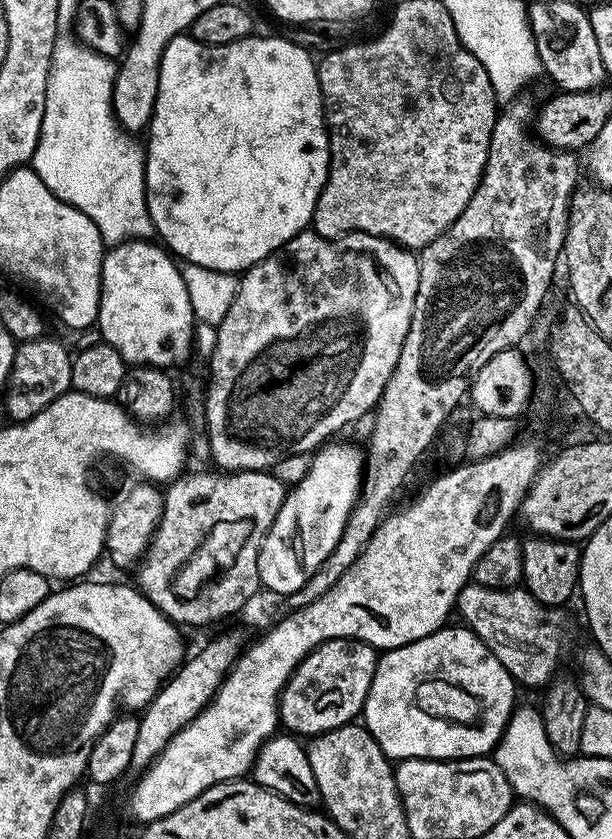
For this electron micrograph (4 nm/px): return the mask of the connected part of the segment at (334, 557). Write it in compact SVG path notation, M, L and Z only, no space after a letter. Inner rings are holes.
M517 98L505 103L502 111L497 115L494 122L494 130L490 134L490 146L486 154L484 173L474 190L474 194L470 198L470 202L466 202L466 210L462 210L462 214L458 214L456 221L438 238L434 238L434 242L430 242L419 253L420 273L418 274L418 284L424 284L424 288L418 288L418 292L424 292L424 296L420 296L420 300L414 298L414 314L410 318L410 330L406 334L406 342L402 342L402 354L398 354L398 366L394 366L394 374L390 374L390 382L386 382L386 386L380 395L380 400L375 406L374 415L371 417L371 420L373 419L372 437L368 440L368 448L366 447L364 479L360 485L360 497L356 499L356 505L352 508L350 518L342 530L342 538L338 538L338 546L334 546L334 550L326 558L326 562L322 562L322 566L318 566L315 574L298 591L291 592L286 597L286 604L289 604L287 606L289 609L295 610L306 606L310 602L314 602L318 598L322 598L322 594L326 594L326 590L330 590L330 586L334 586L334 582L338 582L338 578L342 578L342 574L346 574L346 570L350 570L350 566L354 566L358 554L362 554L362 550L366 550L370 538L376 532L376 527L381 524L386 513L393 507L391 504L392 499L396 496L396 491L407 482L408 475L412 472L412 467L420 460L420 455L431 444L433 447L437 443L438 437L442 432L440 427L447 422L448 415L459 406L460 399L463 396L465 399L469 395L472 379L478 374L478 370L482 370L482 366L486 366L486 362L490 362L490 358L494 358L494 354L519 345L518 342L531 330L532 324L536 320L536 314L554 276L552 260L548 256L559 257L564 251L564 239L568 229L568 202L572 198L572 193L578 187L576 179L579 178L580 172L582 176L582 164L581 161L580 164L576 161L577 153L575 151L550 148L547 144L537 139L532 129L534 124L534 104L532 108L531 102L524 99Z

